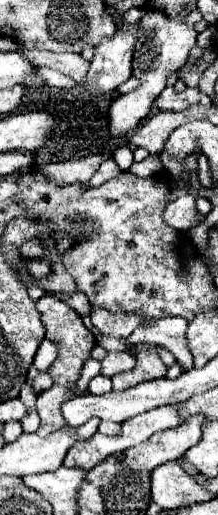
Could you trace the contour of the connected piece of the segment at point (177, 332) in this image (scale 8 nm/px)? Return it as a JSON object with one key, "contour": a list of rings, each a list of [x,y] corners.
{"contour":[[[162,317],[158,321],[140,325],[126,339],[116,339],[116,337],[110,339],[106,337],[106,333],[98,329],[94,329],[94,337],[96,337],[96,343],[106,351],[126,351],[138,343],[158,345],[170,351],[180,363],[192,367],[192,353],[188,351],[188,345],[186,345],[186,327],[188,327],[188,321],[182,317]]]}

